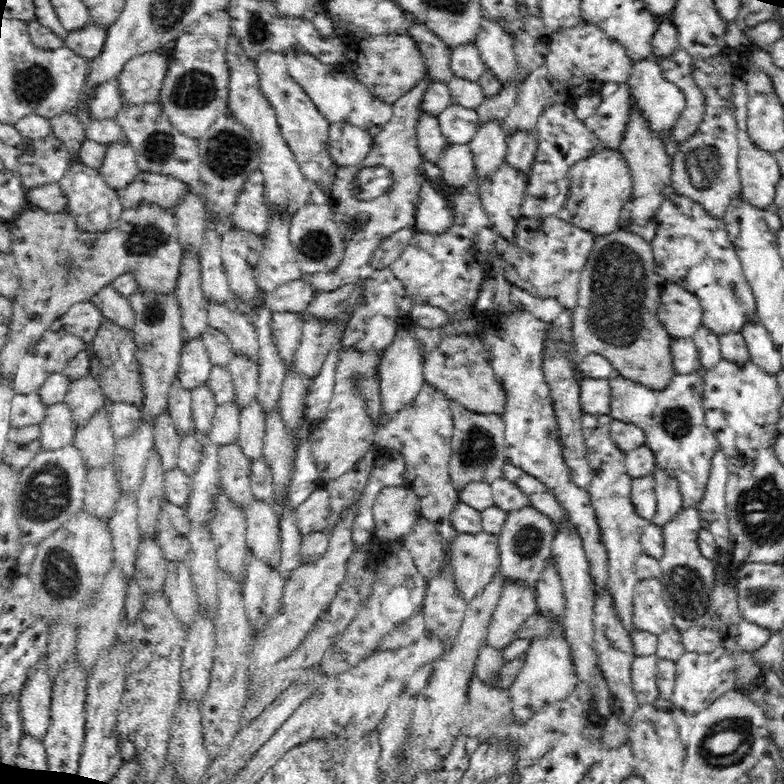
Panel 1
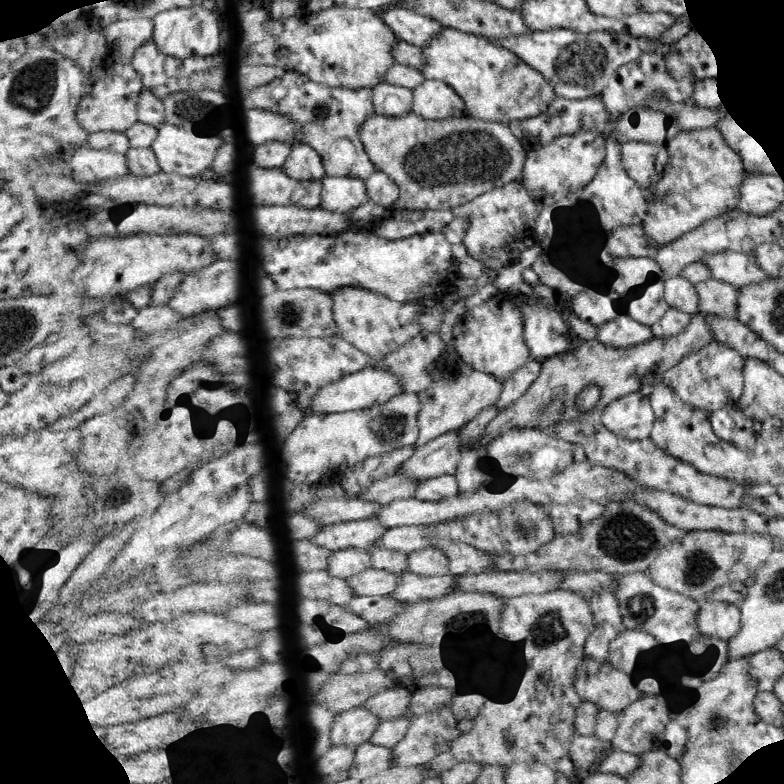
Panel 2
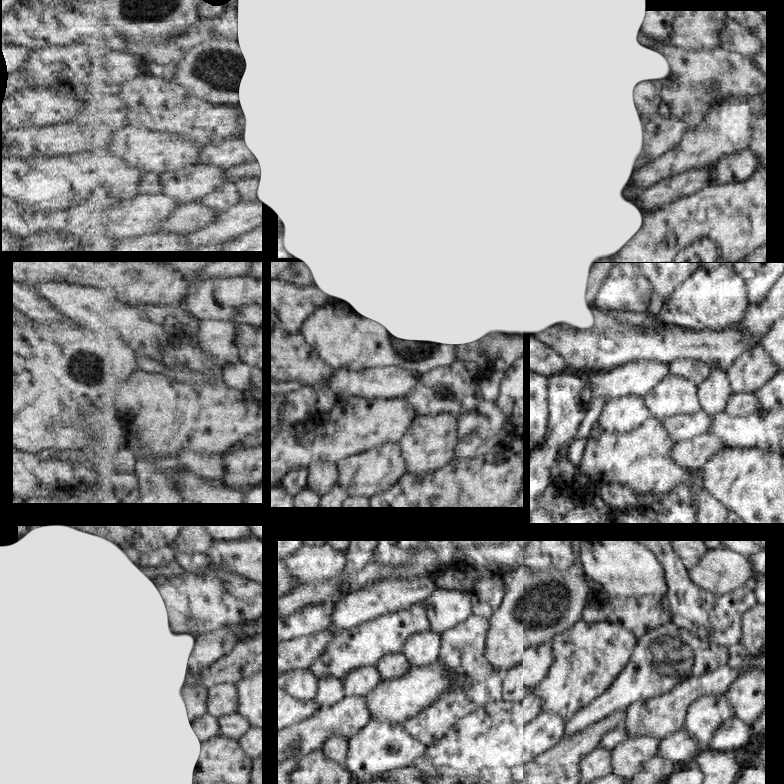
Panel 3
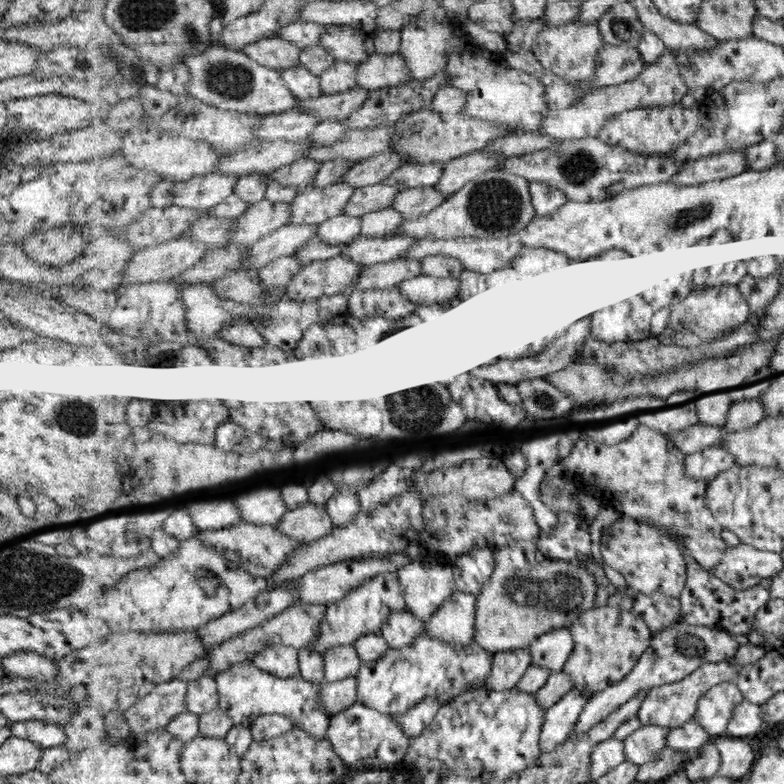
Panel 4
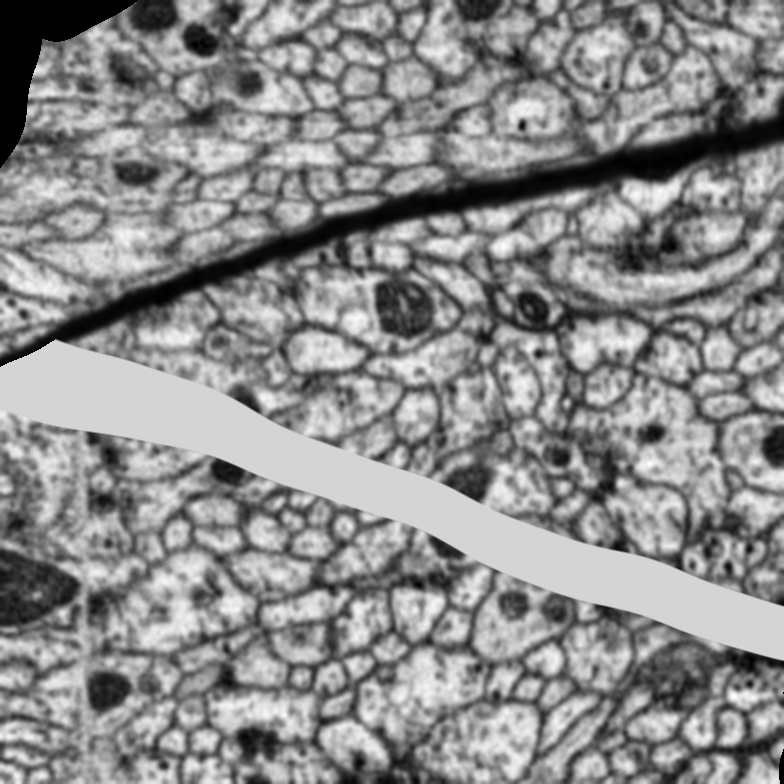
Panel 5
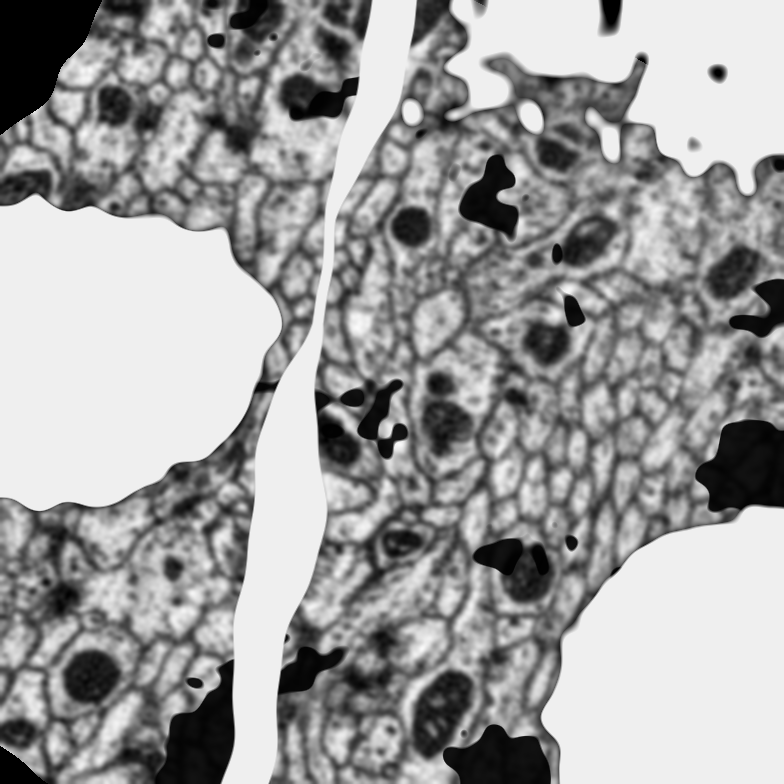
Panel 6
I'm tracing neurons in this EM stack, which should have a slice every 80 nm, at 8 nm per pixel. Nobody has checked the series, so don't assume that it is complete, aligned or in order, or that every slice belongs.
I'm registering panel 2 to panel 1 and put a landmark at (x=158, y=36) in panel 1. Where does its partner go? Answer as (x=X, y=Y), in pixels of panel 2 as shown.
(x=755, y=598)

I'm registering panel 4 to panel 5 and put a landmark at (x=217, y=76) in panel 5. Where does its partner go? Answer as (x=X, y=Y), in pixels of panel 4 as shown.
(x=207, y=71)

